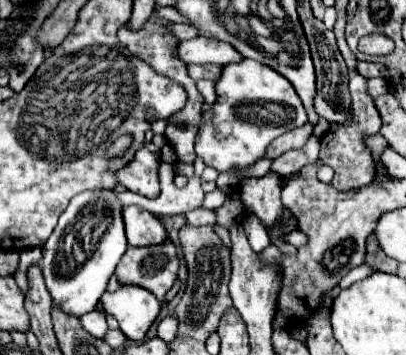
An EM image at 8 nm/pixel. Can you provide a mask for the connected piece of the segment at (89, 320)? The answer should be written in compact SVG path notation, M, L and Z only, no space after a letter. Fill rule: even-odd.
M95 309L95 311L91 311L91 313L85 313L85 315L81 317L81 325L83 325L93 337L97 337L97 339L103 339L105 333L109 331L107 321L105 321L105 315L103 315L103 311L99 311L99 309Z

